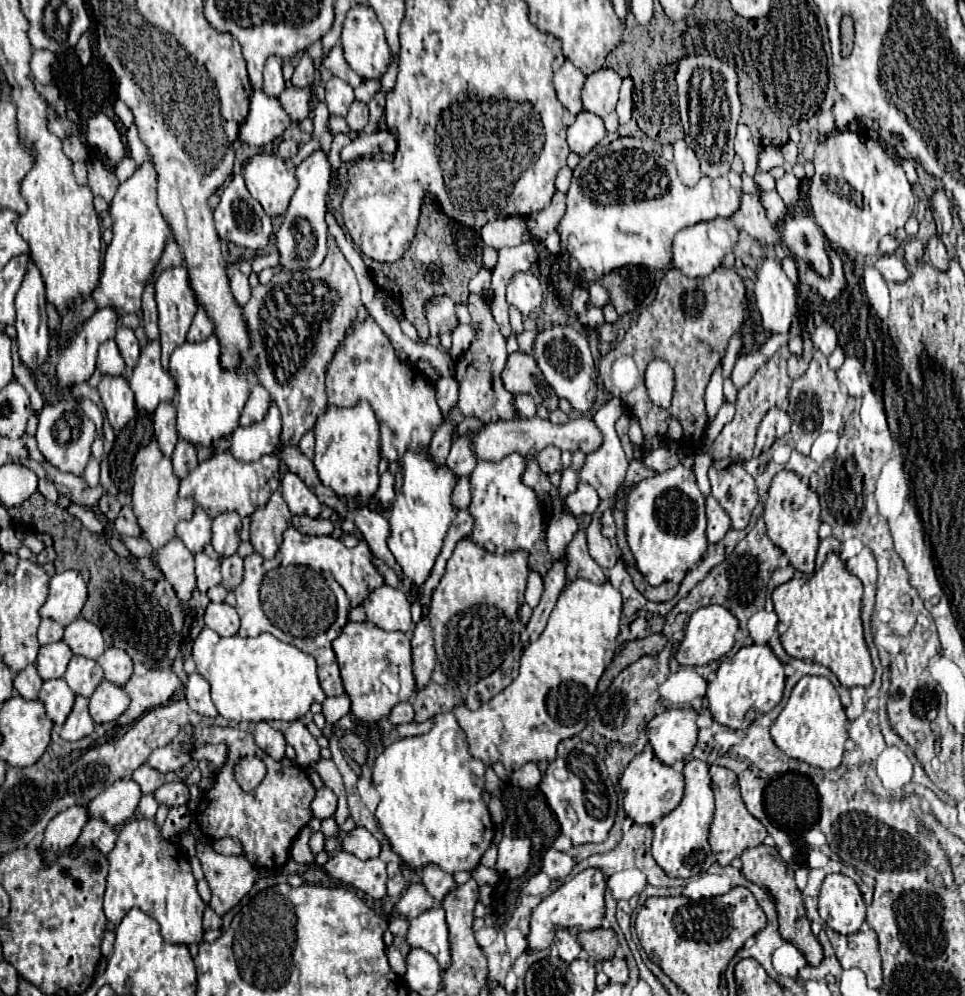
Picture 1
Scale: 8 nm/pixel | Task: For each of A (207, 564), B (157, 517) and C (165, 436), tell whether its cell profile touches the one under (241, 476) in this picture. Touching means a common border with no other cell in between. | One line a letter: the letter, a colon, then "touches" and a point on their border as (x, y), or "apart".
A: apart
B: touches (187, 496)
C: apart

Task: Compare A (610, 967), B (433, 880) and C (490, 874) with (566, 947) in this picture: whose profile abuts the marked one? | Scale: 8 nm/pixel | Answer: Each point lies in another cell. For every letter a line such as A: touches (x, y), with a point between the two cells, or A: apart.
A: apart
B: apart
C: apart

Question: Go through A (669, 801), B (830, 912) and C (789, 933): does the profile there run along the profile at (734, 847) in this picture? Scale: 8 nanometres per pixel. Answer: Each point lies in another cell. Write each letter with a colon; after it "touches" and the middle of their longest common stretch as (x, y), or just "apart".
A: apart
B: apart
C: touches (751, 847)

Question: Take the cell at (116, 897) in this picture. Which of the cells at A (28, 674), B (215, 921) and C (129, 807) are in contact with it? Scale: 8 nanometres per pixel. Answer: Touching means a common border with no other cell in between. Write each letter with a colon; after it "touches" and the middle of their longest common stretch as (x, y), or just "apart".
A: apart
B: touches (202, 918)
C: touches (125, 823)

